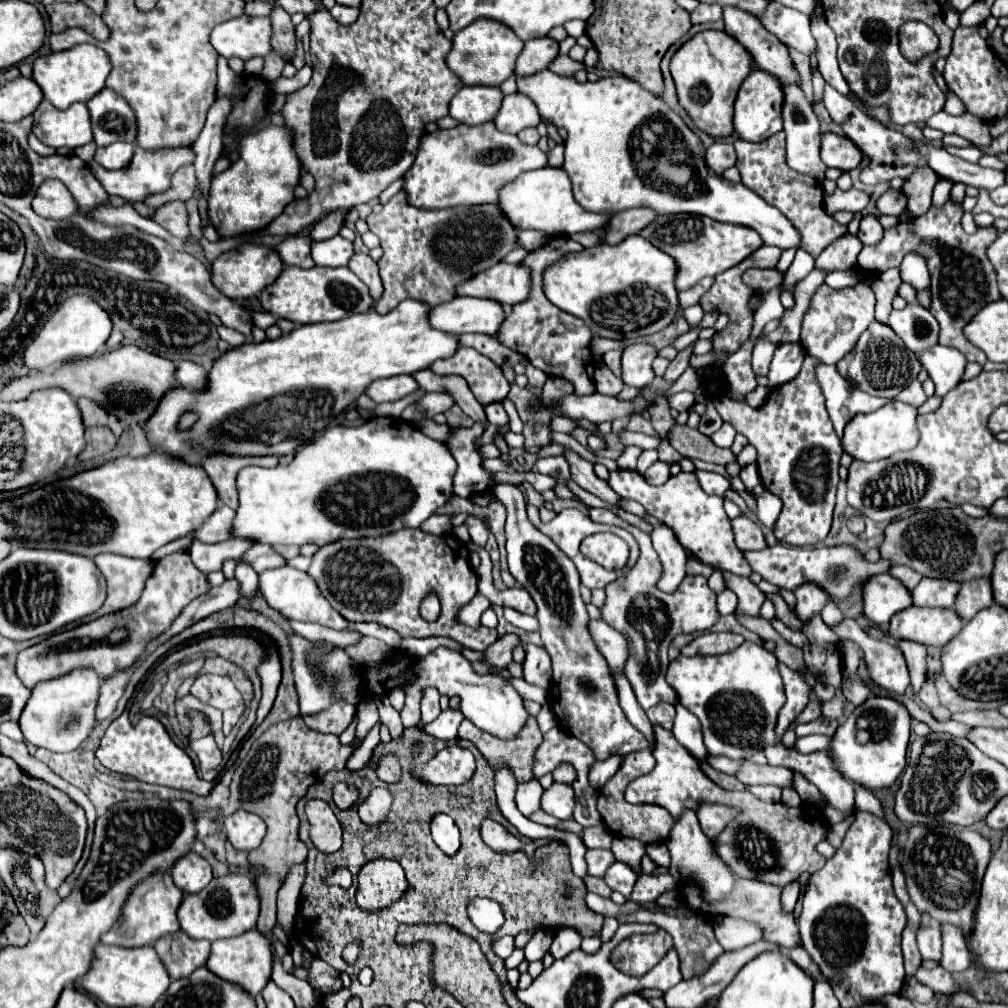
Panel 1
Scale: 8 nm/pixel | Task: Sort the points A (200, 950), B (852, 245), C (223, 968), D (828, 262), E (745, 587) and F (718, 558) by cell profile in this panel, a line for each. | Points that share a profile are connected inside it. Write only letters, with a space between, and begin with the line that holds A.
A
B D
C
E
F

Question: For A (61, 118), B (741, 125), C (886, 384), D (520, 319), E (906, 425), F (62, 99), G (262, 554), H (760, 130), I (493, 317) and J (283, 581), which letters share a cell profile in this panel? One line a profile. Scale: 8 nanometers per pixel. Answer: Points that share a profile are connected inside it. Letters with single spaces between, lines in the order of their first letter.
A
B H
C
D
E
F
G
I
J

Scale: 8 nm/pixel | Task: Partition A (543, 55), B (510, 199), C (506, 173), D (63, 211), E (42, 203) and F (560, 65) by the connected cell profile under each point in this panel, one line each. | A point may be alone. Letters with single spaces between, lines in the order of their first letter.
A
B
C
D E
F

